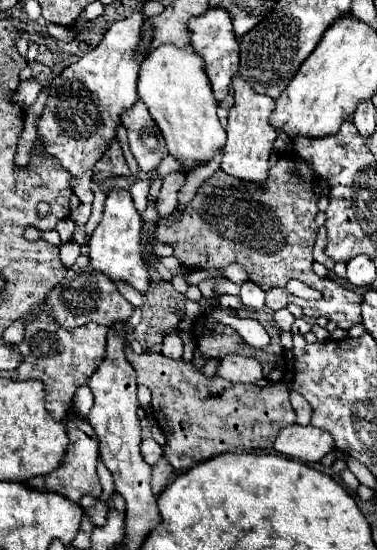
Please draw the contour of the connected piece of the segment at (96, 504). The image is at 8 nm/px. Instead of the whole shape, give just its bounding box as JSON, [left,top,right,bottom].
[80,495,108,525]

